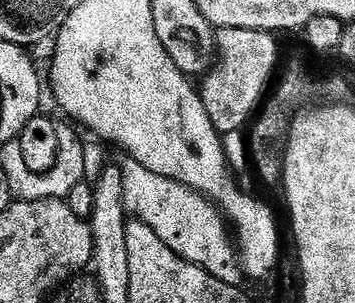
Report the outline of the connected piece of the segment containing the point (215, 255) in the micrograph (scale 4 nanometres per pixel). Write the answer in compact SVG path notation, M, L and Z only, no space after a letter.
M129 158L126 161L120 165L126 213L151 226L162 242L187 262L207 270L223 282L240 285L243 264L222 213L185 184L147 170L140 160Z

